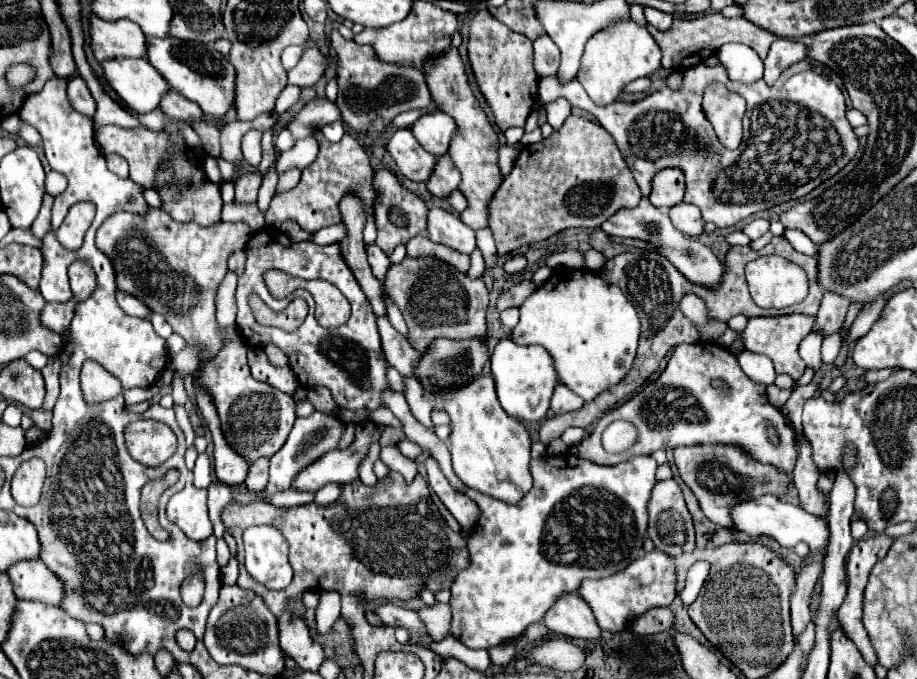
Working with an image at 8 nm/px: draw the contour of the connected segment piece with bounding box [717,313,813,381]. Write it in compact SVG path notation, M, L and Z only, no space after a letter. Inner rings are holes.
M791 313L791 315L781 315L781 317L753 317L747 321L747 327L743 331L727 329L717 339L717 343L729 349L735 341L741 341L747 351L767 355L773 361L777 373L787 373L797 381L805 371L805 363L801 361L797 349L799 349L799 343L811 333L811 329L813 329L813 317L805 317L801 313Z

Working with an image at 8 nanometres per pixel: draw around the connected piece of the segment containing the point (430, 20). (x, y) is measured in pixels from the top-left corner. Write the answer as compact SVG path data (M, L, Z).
M413 1L413 9L405 21L393 23L385 29L363 29L359 35L353 37L357 43L369 43L375 47L377 57L387 63L401 63L401 65L415 65L423 67L427 57L443 53L451 45L451 35L457 31L457 15L443 11L437 5L425 1Z

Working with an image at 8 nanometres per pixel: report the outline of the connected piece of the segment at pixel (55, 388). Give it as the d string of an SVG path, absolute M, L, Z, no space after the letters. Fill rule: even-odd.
M49 357L49 363L41 369L43 379L45 379L45 387L47 387L47 395L45 395L45 403L43 409L53 409L57 395L59 395L59 357Z

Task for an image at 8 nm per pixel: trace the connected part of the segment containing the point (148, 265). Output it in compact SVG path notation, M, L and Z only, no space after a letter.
M149 207L149 213L145 217L137 217L135 213L121 213L113 217L115 221L107 219L99 231L97 231L97 247L111 257L115 277L117 277L117 291L129 293L143 301L151 313L159 313L163 317L169 317L169 325L175 333L185 337L187 345L203 345L205 353L201 361L207 361L217 355L217 351L225 345L227 339L241 339L235 329L219 331L215 321L215 293L223 277L227 275L227 257L233 251L243 251L249 237L253 235L251 227L245 221L237 223L217 223L209 227L199 227L197 223L179 223L169 217L163 209Z

